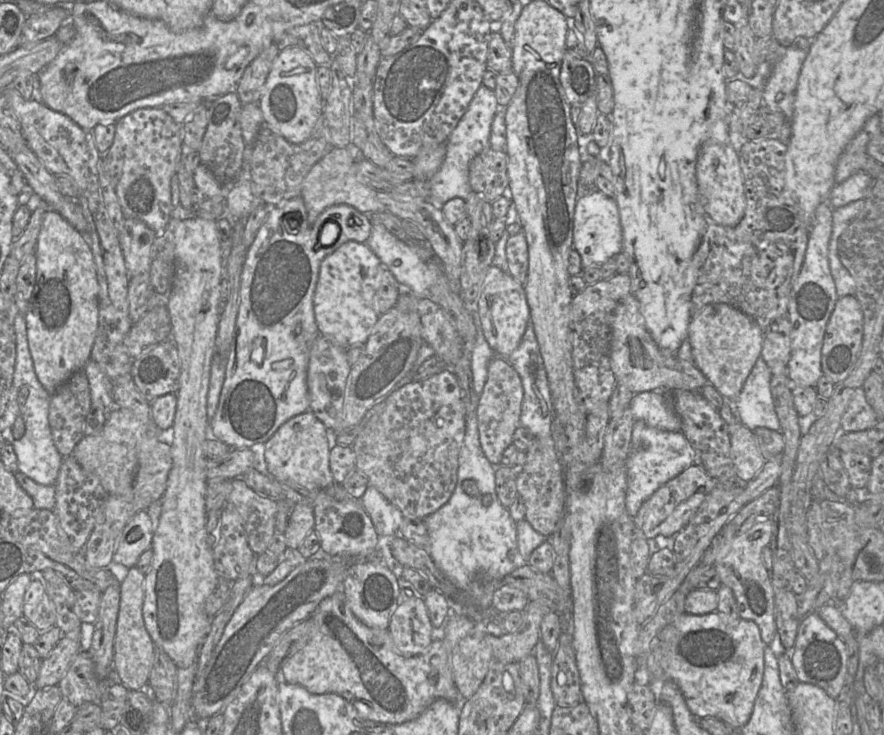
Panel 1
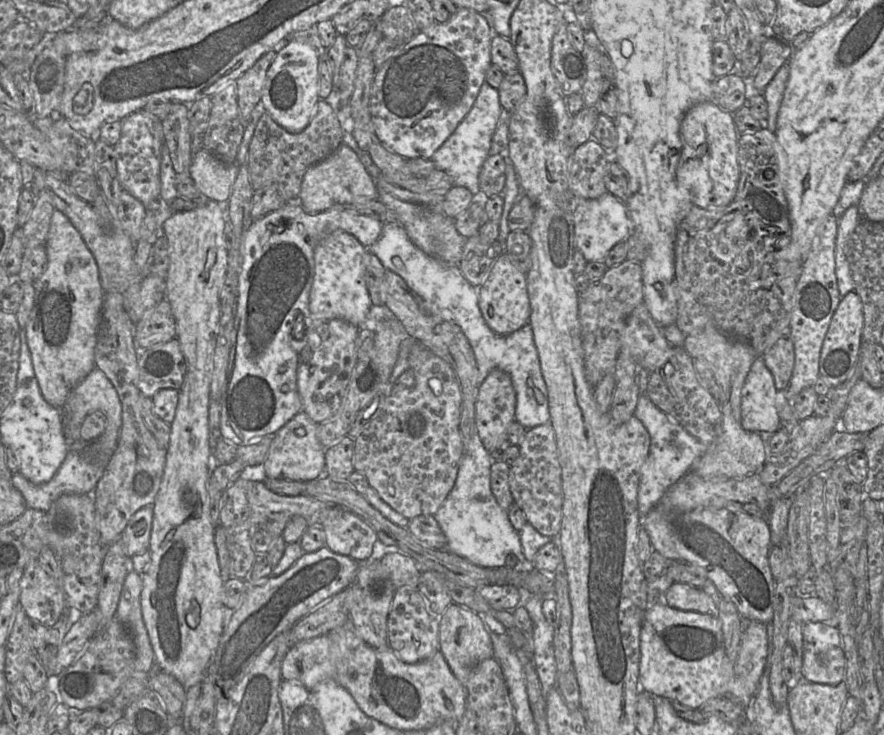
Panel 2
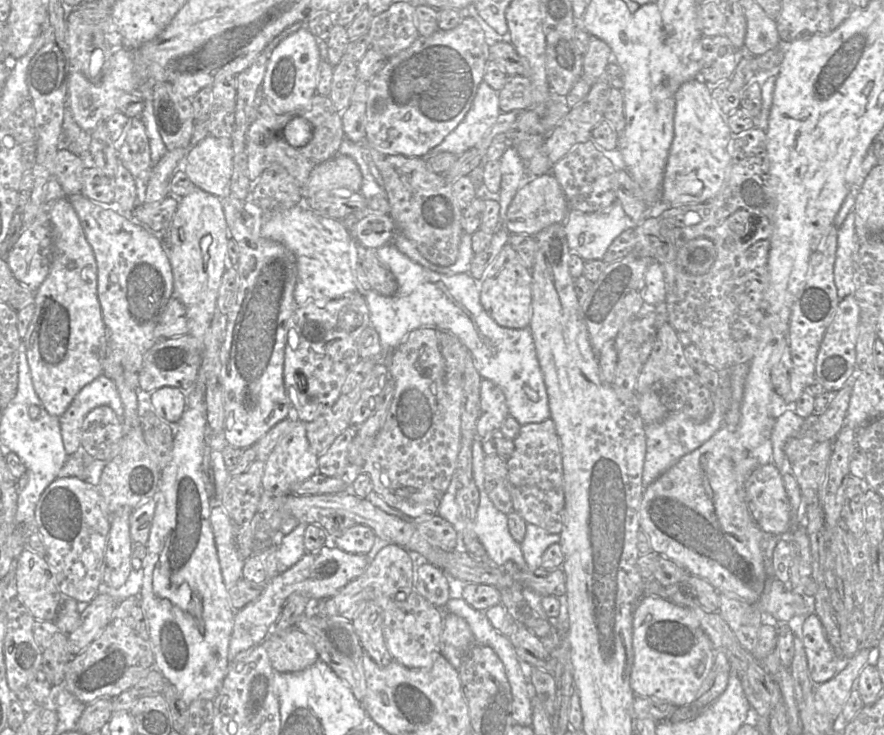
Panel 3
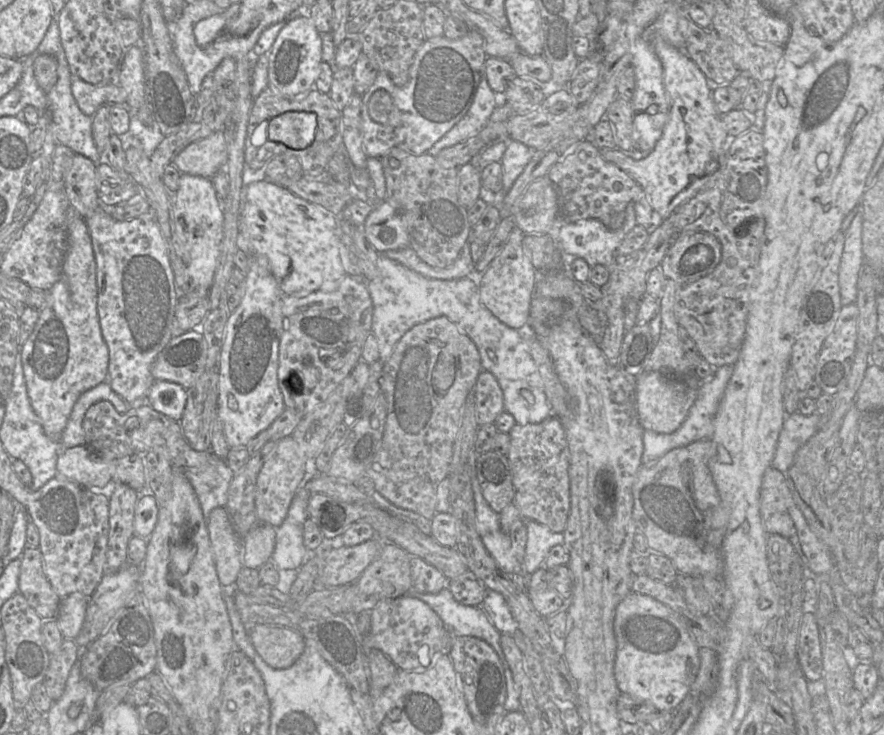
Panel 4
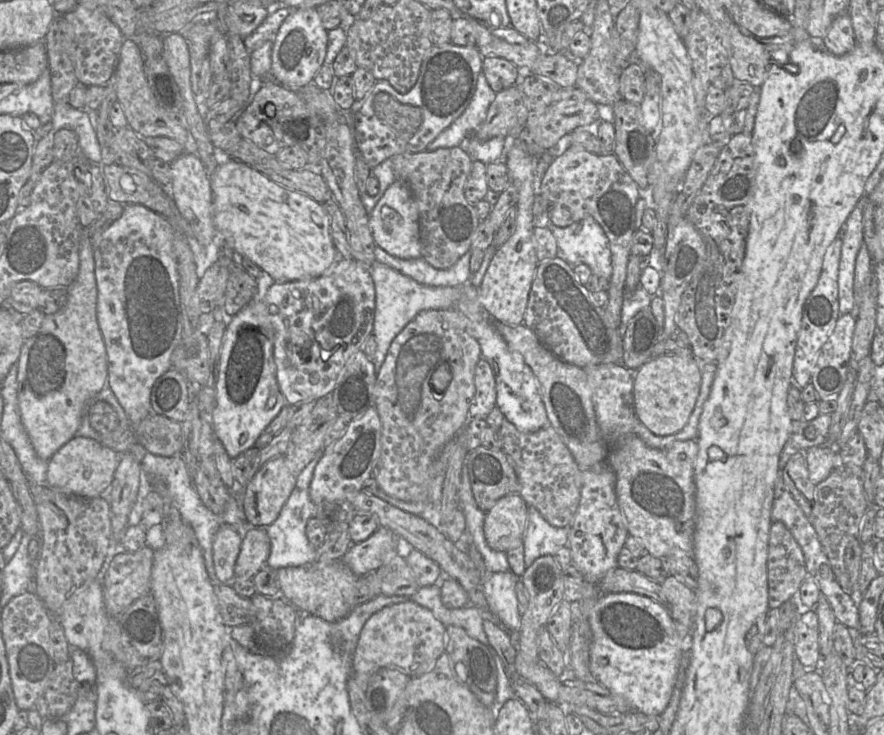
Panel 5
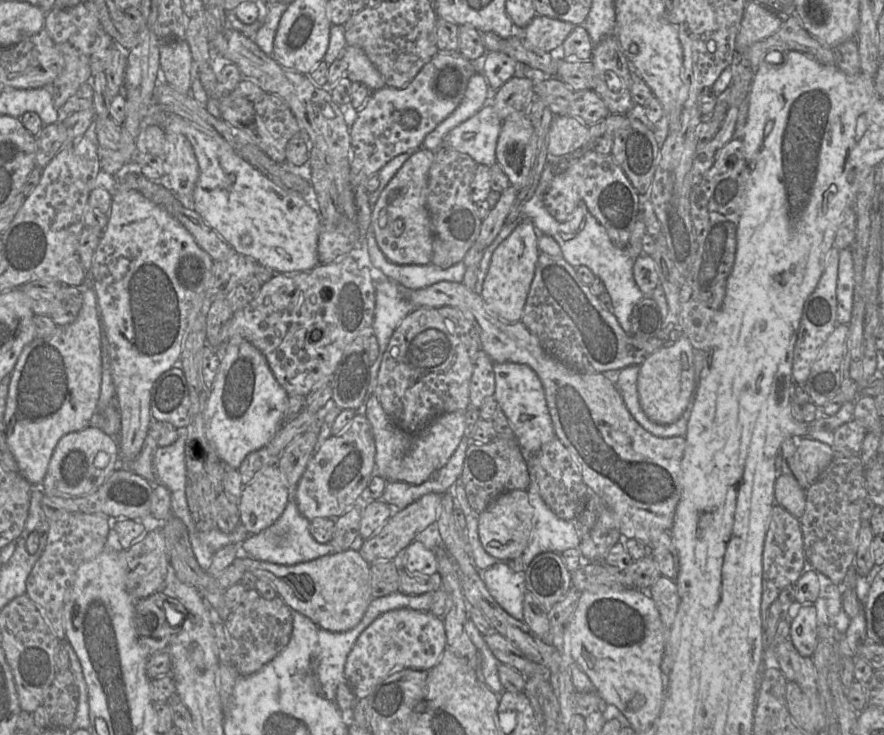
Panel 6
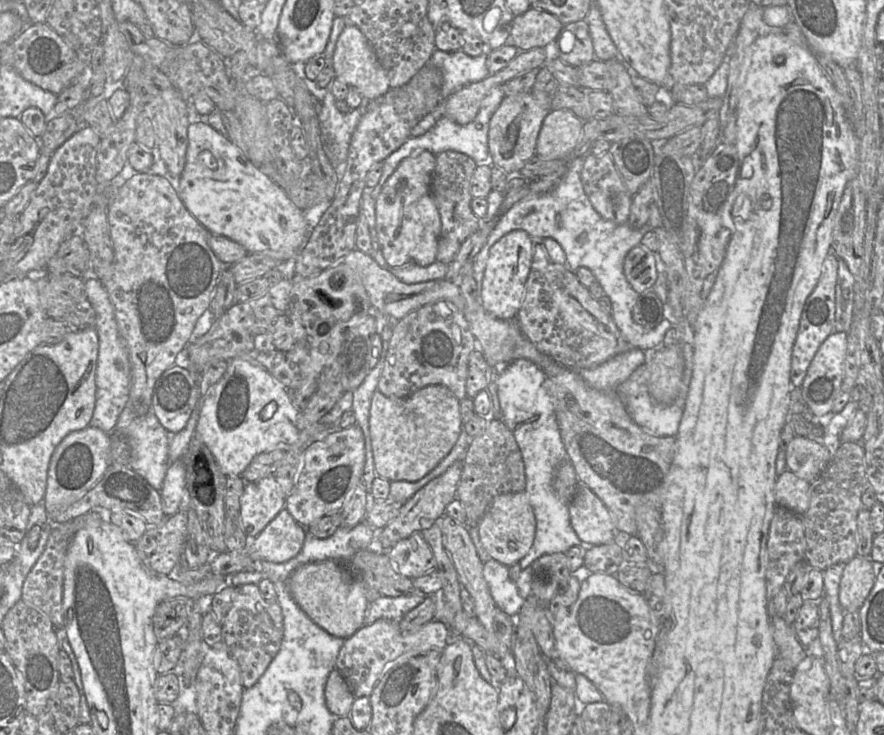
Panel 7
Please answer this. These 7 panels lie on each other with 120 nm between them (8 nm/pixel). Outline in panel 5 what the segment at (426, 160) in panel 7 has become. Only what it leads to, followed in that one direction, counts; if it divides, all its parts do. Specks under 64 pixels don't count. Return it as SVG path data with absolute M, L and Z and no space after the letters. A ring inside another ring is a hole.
M401 180L393 182L369 214L374 242L392 256L401 259L422 257L418 204L409 186Z

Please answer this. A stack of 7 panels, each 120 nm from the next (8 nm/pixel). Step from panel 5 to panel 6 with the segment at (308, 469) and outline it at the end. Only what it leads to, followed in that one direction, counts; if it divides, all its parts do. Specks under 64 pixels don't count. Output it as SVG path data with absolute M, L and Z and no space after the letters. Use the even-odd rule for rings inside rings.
M296 486L288 487L288 503L282 515L268 528L258 534L249 535L240 545L240 551L259 561L279 565L295 565L315 560L322 556L336 553L330 543L317 542L310 533L310 521L298 510L296 502Z

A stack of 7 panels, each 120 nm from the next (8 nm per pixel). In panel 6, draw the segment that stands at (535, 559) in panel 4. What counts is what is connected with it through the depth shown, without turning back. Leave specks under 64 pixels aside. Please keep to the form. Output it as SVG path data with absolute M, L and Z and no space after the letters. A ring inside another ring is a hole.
M530 482L527 491L534 516L532 533L522 555L525 570L536 556L578 548L581 540L575 522L556 516L541 498L535 482Z

